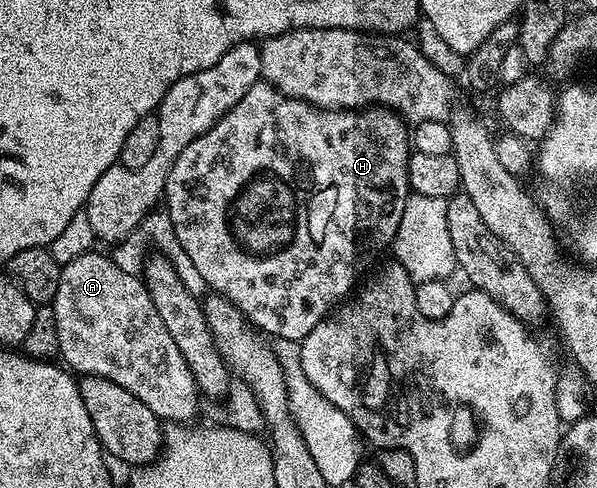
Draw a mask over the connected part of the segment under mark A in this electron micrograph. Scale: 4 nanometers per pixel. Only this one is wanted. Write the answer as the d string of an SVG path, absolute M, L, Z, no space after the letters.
M88 251L85 255L76 255L61 266L58 293L54 293L50 306L54 313L54 325L57 326L59 358L64 358L63 362L73 372L80 371L81 376L106 377L114 381L114 385L130 389L130 393L134 393L134 397L138 397L138 401L142 401L142 405L146 405L162 421L184 425L195 420L192 418L196 415L198 398L196 382L182 353L178 353L178 345L174 345L174 337L170 337L166 325L162 325L162 317L158 317L158 309L154 309L154 301L150 301L150 293L144 288L140 275L118 269L107 254Z

